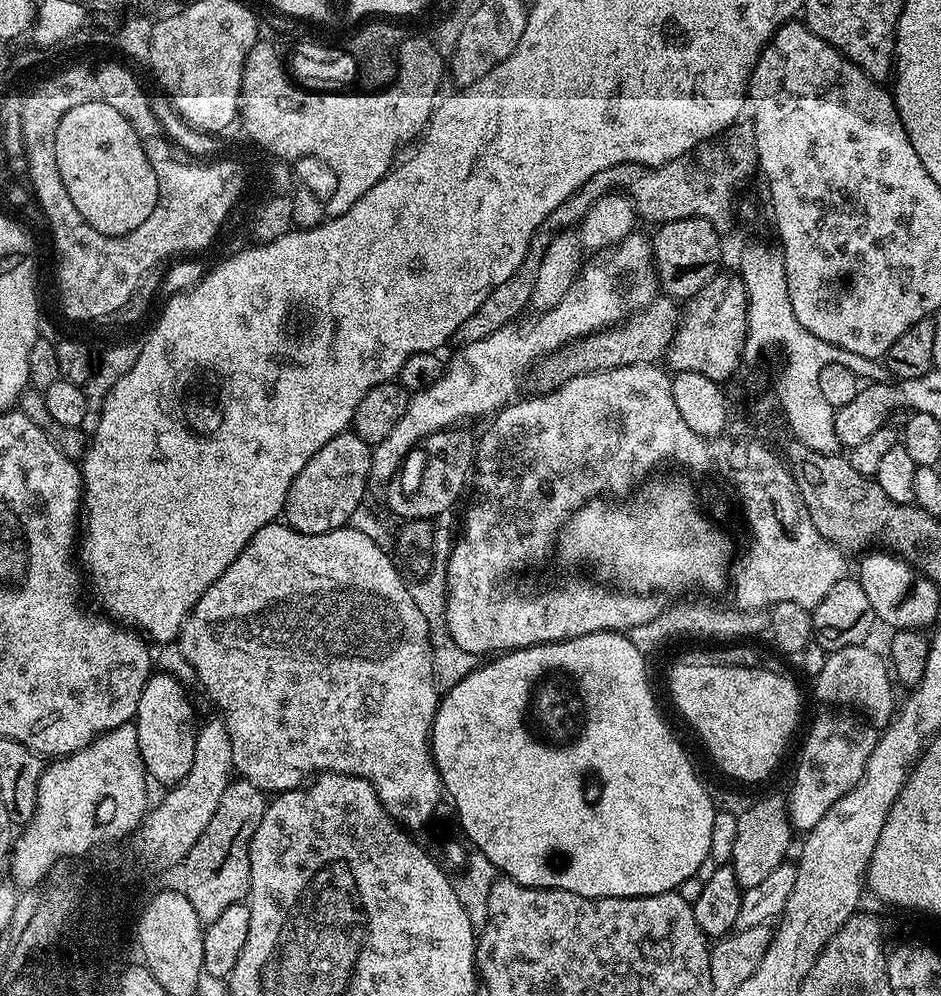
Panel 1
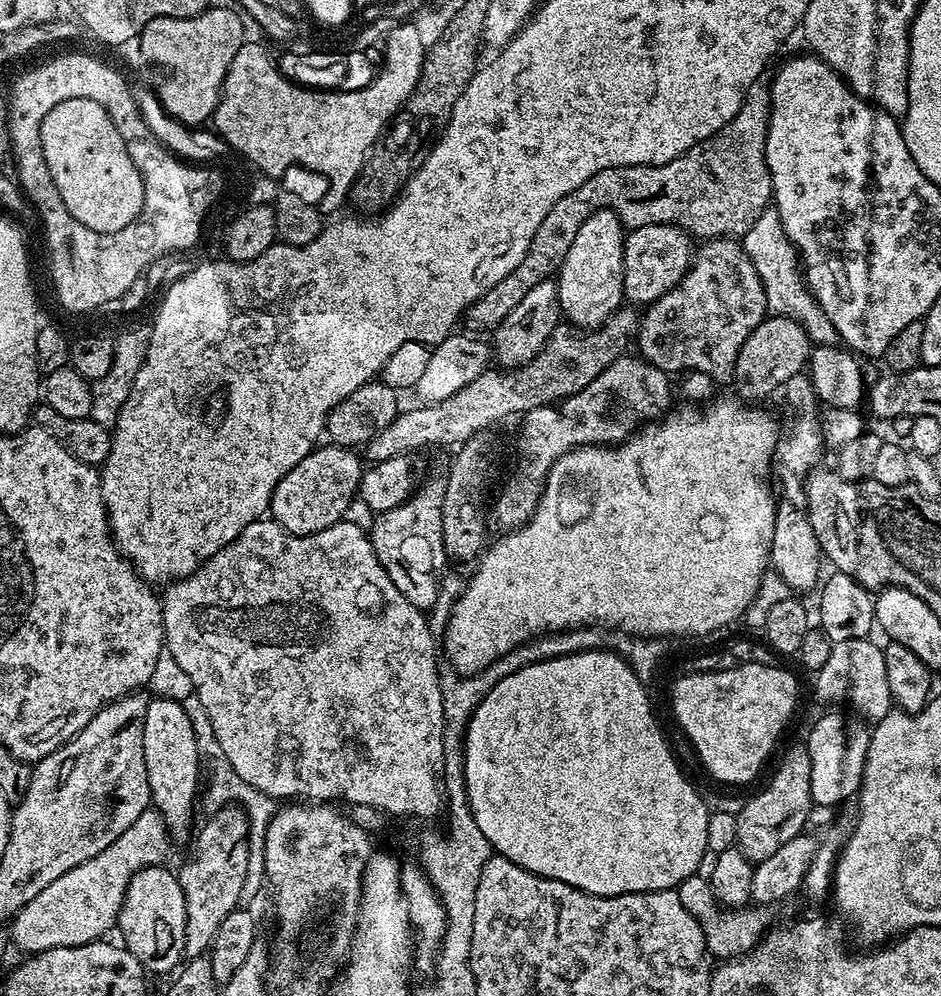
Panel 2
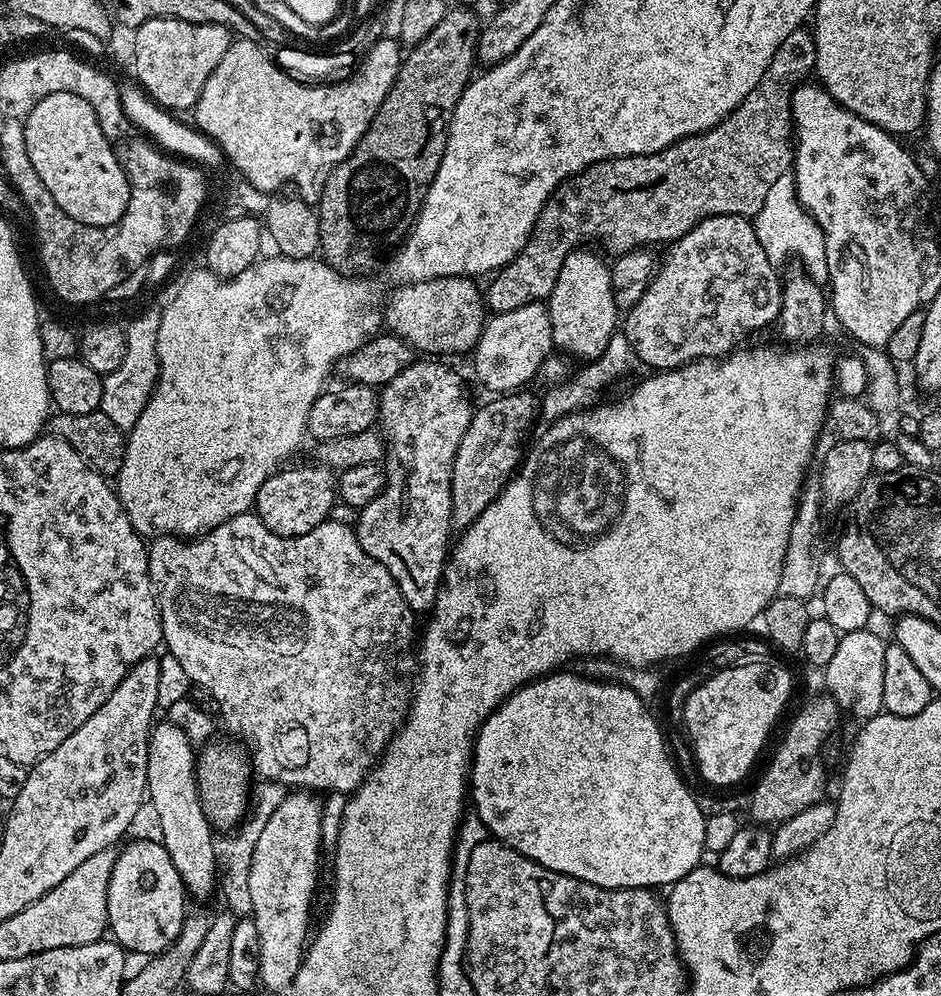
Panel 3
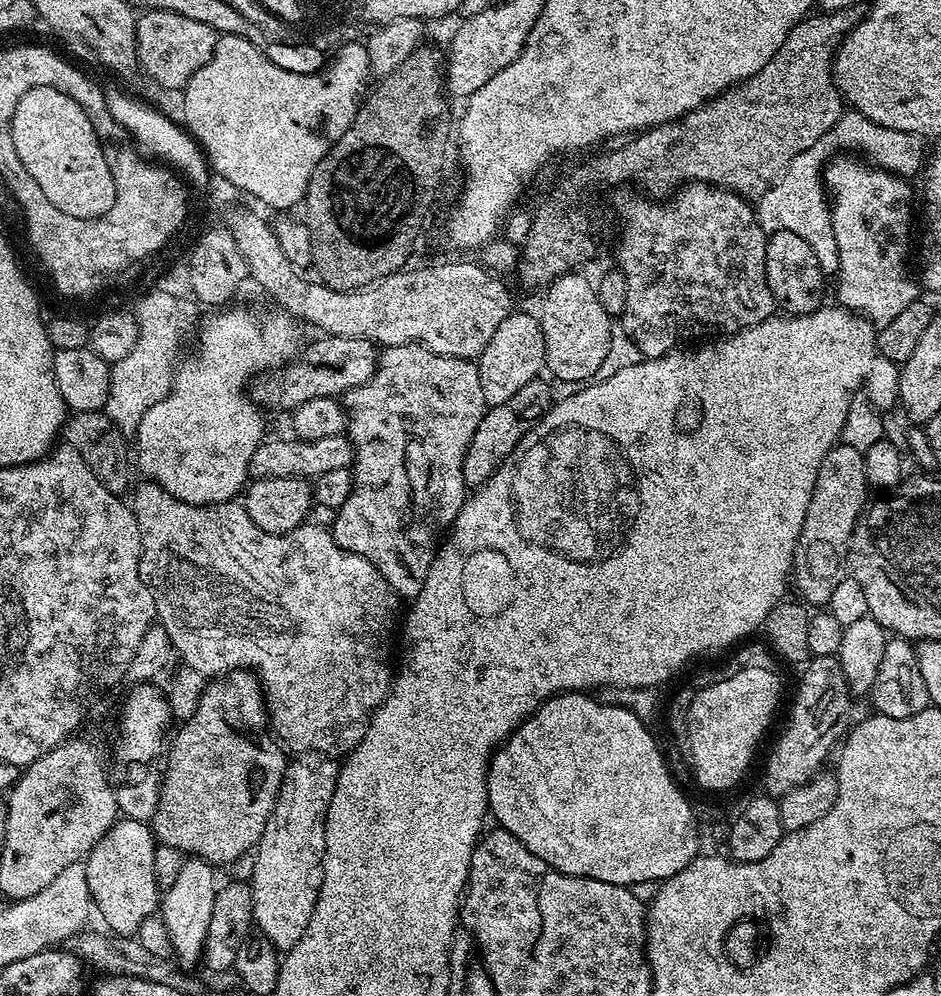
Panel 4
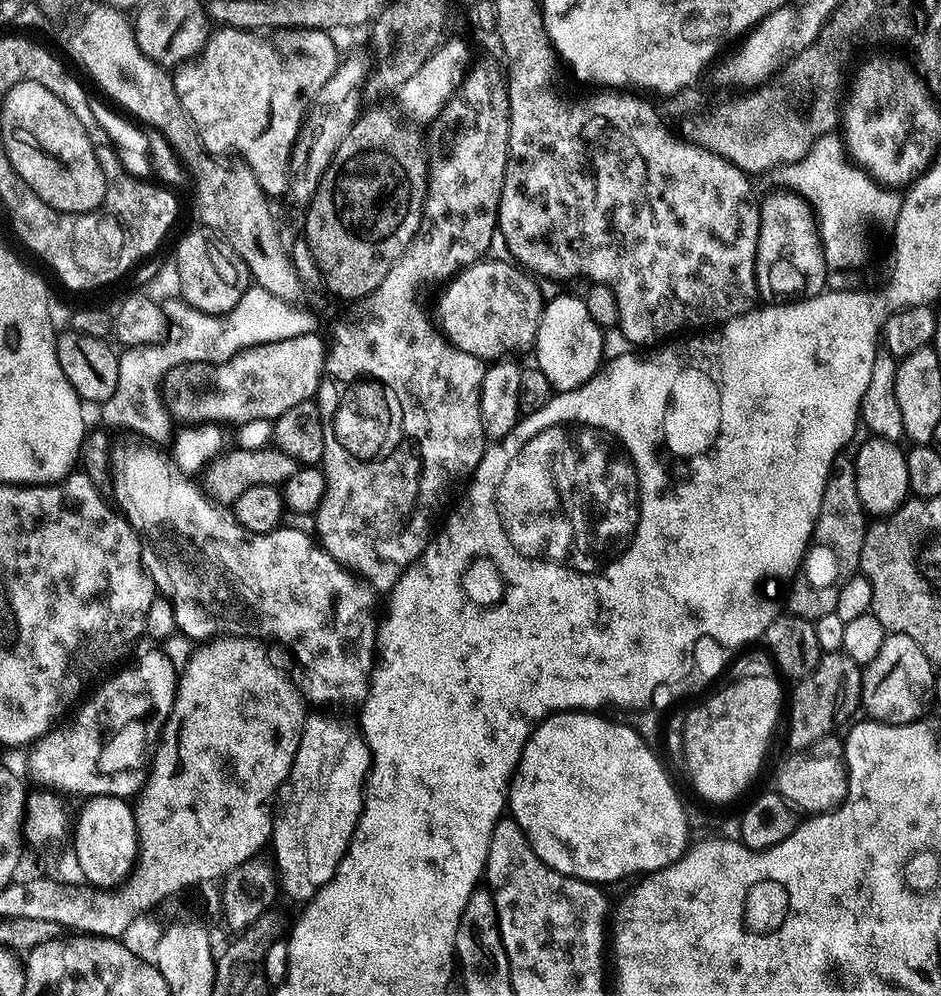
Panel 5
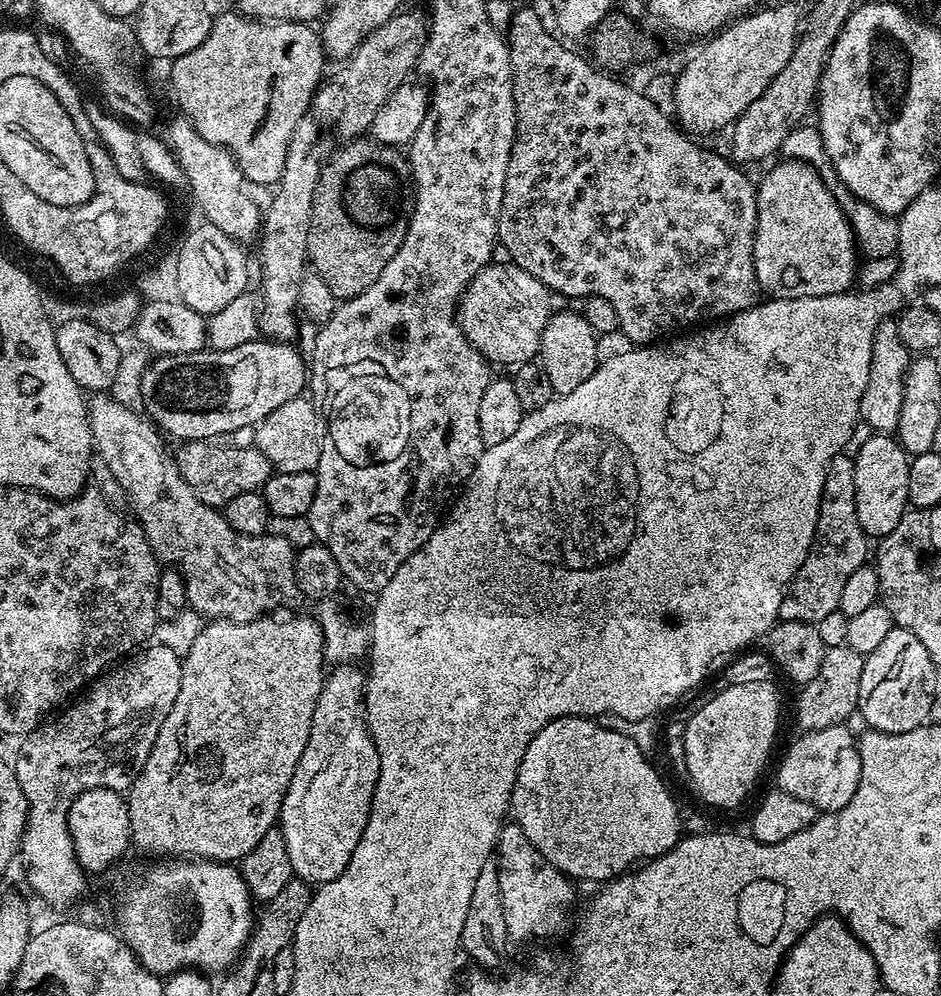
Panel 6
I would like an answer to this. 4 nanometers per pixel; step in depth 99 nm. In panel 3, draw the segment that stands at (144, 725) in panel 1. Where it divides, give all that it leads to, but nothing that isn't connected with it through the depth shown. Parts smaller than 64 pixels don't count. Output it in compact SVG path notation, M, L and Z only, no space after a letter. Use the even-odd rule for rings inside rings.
M157 723L148 739L147 799L156 811L156 824L160 827L158 839L164 845L178 878L189 897L208 896L218 884L218 865L214 854L214 829L200 805L196 791L196 758L194 745L176 723Z

